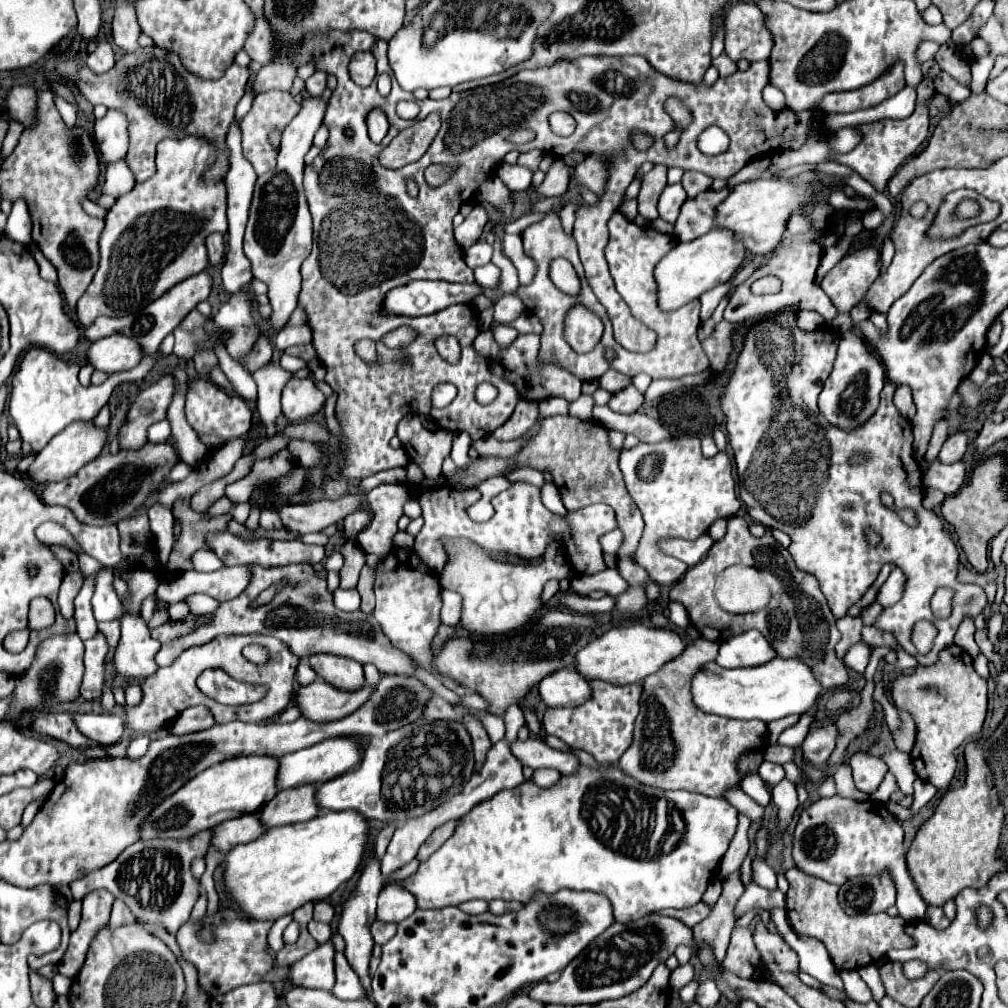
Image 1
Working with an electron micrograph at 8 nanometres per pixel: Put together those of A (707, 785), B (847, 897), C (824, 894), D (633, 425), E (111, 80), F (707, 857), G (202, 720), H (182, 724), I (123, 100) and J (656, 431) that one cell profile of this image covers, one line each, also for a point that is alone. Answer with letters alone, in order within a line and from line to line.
A
B
C
D J
E I
F
G H

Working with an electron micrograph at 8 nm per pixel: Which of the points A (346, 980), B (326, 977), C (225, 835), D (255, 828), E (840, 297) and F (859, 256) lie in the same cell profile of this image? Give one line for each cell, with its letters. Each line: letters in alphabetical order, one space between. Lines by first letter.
A
B
C D
E F

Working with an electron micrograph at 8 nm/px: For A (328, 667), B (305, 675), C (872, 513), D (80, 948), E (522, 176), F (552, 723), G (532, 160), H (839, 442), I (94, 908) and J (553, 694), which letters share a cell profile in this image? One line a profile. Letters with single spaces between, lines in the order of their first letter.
A
B
C H
D I
E
F
G
J

